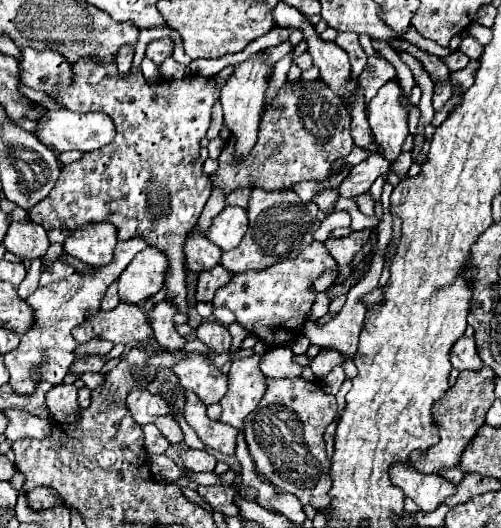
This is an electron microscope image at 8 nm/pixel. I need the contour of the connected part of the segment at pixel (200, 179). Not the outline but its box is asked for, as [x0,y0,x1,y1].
[30,62,232,314]

